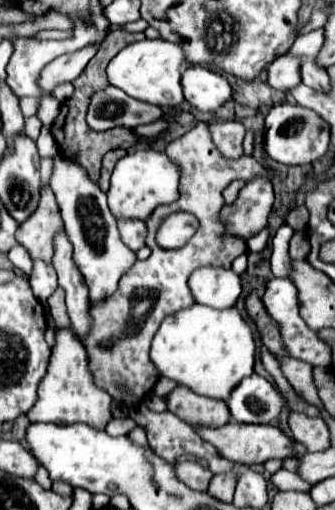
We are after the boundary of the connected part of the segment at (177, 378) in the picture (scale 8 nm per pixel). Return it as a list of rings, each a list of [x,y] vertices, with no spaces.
[[[194,304],[164,320],[152,340],[150,360],[160,376],[182,384],[200,396],[226,402],[240,380],[254,372],[254,350],[252,330],[236,308],[216,310]]]

